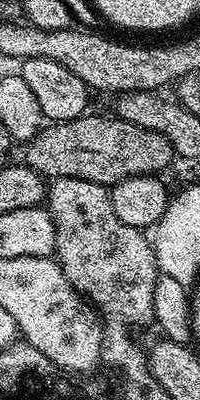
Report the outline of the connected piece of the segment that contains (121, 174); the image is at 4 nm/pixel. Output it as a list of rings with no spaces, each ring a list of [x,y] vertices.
[[[113,114],[107,116],[77,116],[71,120],[47,123],[25,145],[24,163],[44,178],[84,178],[113,186],[133,176],[158,176],[175,159],[168,138],[136,126],[127,120],[120,120]]]

